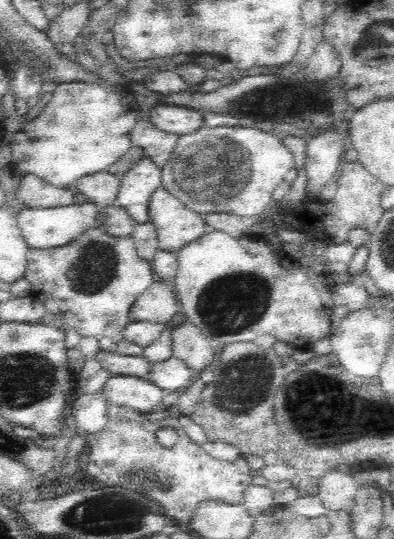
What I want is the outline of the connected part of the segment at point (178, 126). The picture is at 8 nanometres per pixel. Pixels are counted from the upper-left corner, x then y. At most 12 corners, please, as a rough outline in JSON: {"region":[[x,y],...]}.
{"region":[[157,104],[155,128],[179,136],[204,125],[201,111]]}

